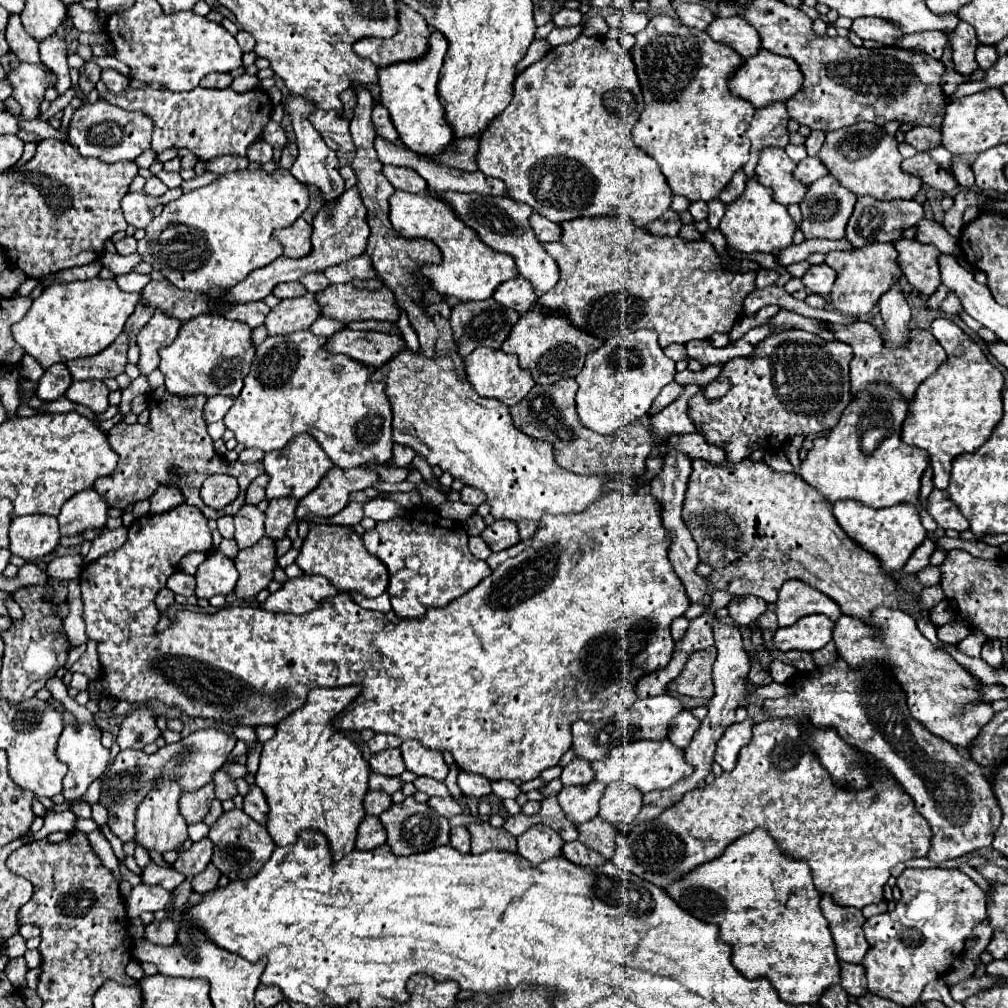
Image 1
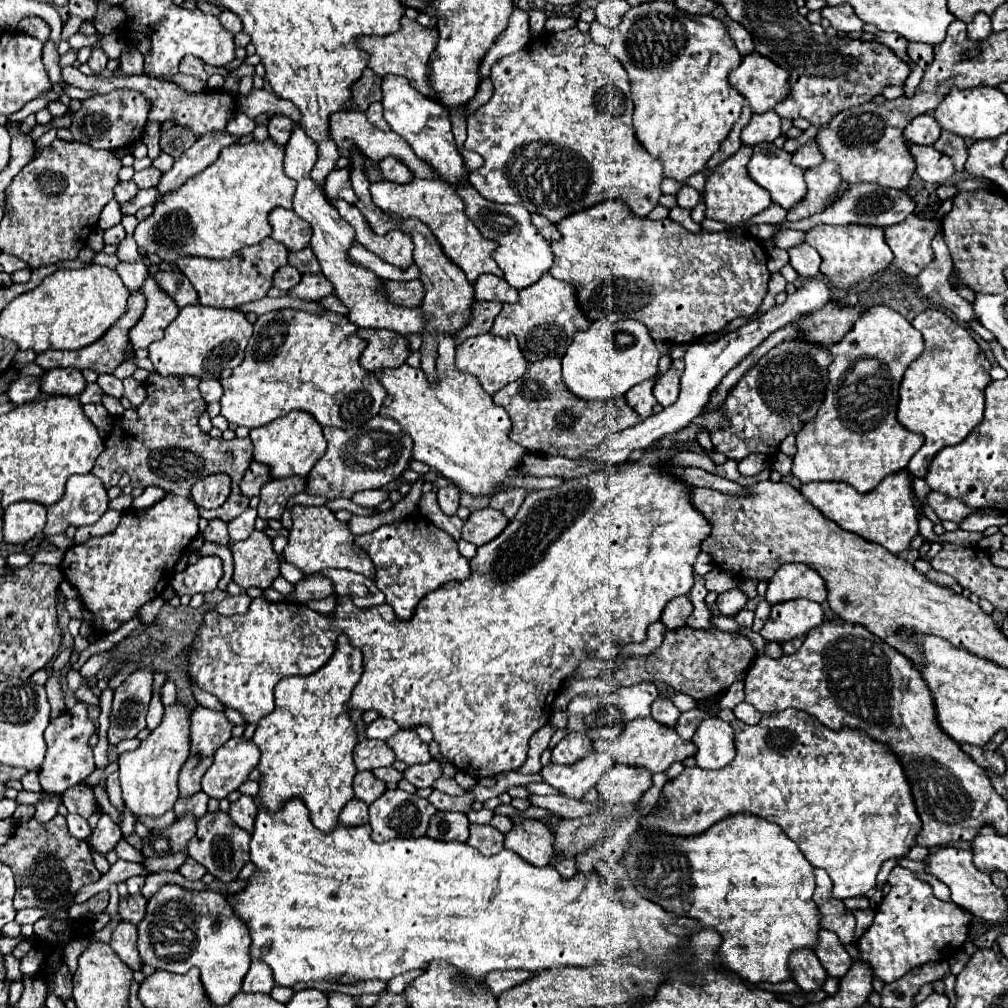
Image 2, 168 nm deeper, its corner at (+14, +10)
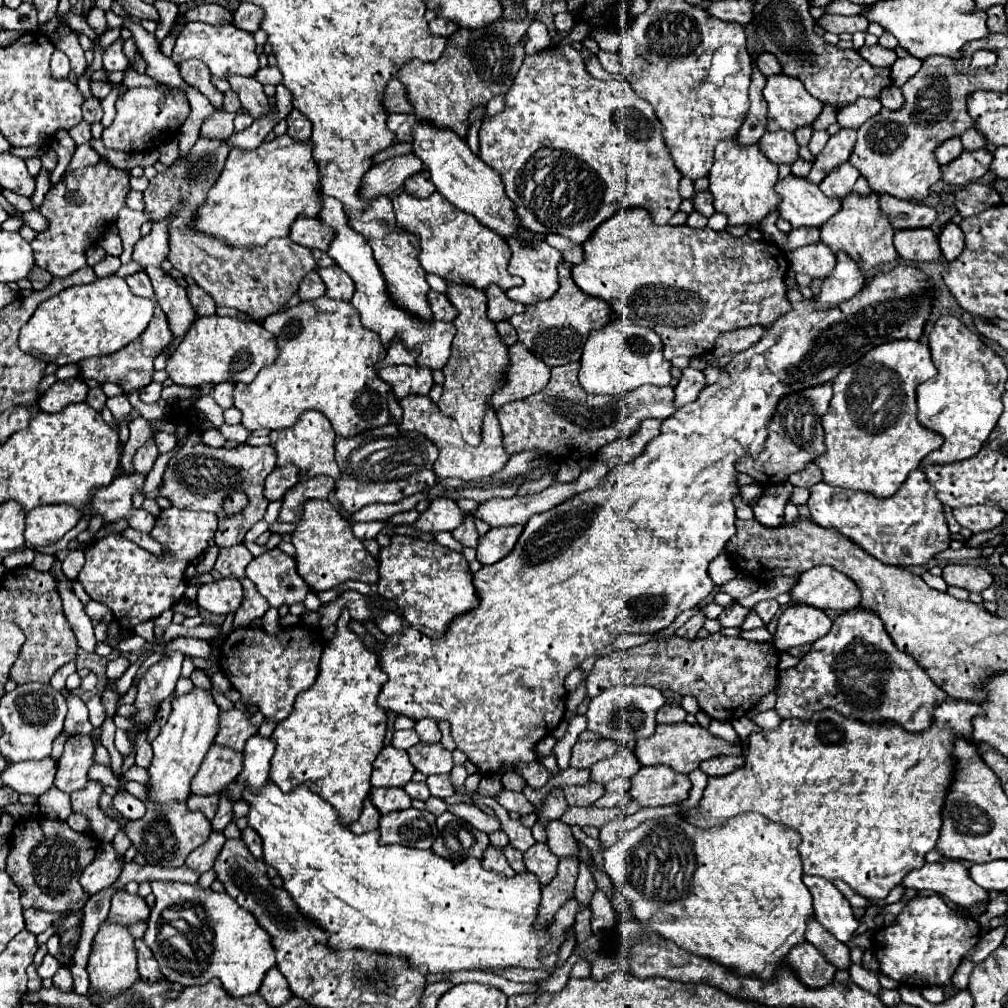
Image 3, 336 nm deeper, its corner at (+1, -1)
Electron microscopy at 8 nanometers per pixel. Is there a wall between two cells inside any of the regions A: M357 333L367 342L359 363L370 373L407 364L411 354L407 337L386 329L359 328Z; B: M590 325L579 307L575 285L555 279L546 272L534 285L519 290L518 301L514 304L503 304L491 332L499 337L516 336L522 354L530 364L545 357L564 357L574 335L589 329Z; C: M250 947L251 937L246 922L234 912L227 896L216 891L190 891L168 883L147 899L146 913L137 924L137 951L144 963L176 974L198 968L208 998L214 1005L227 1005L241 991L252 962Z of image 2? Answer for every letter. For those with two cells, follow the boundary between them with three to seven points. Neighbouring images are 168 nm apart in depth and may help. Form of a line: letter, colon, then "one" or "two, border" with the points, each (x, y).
A: one
B: one
C: one

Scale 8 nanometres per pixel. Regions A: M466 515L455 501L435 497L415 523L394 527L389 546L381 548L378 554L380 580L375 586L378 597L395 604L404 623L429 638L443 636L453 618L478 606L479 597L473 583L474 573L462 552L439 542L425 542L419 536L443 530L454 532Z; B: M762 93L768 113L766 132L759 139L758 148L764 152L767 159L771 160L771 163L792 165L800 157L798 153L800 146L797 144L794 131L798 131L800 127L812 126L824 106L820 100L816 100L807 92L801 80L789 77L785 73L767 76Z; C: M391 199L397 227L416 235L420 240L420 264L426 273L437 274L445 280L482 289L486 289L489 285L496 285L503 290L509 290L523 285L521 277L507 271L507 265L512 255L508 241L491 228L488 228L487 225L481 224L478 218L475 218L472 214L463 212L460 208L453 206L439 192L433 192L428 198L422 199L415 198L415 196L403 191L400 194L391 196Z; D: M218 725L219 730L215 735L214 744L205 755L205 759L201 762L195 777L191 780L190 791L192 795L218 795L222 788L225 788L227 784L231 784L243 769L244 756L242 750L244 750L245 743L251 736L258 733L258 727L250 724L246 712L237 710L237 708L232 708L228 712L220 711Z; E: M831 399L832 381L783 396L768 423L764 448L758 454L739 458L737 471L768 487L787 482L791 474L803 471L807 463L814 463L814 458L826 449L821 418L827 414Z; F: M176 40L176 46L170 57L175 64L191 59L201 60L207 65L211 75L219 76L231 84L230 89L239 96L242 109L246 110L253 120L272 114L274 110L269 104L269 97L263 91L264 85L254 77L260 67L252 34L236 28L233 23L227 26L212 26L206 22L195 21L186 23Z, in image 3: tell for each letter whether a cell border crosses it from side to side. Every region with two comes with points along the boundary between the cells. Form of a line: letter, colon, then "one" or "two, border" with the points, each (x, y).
A: two, border (390, 535), (392, 533), (400, 533), (418, 537)
B: two, border (766, 131), (789, 130), (793, 132)
C: one
D: two, border (214, 744), (228, 746), (235, 751), (241, 752)
E: one
F: two, border (253, 77), (234, 74), (227, 80)

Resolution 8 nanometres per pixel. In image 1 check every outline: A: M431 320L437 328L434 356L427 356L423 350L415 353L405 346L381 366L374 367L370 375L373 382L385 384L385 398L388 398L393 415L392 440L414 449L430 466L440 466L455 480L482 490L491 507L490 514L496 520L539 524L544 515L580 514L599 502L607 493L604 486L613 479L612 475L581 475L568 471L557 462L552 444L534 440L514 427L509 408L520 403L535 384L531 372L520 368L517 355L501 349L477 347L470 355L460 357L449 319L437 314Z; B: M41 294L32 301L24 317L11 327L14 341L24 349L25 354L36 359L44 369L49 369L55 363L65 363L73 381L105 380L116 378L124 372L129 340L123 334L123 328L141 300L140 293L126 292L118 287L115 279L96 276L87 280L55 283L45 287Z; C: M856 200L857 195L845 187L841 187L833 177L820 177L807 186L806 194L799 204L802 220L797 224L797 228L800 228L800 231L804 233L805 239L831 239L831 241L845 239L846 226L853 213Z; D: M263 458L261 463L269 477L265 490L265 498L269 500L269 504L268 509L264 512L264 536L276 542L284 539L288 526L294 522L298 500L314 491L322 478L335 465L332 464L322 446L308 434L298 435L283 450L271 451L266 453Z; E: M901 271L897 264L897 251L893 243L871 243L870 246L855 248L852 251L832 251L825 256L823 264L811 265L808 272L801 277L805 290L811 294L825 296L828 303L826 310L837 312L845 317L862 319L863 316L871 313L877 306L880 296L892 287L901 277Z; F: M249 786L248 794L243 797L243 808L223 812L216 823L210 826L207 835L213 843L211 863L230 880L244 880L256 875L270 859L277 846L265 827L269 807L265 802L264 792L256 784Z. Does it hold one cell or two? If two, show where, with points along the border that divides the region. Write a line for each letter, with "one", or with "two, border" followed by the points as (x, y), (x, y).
A: two, border (463, 357), (463, 369), (469, 384), (481, 396), (497, 398), (508, 408)
B: two, border (122, 334), (99, 353), (74, 358), (65, 364)
C: one
D: two, border (269, 500), (283, 497), (293, 497), (297, 500)
E: two, border (824, 262), (836, 274), (827, 298)
F: two, border (243, 808), (246, 813), (264, 825)

